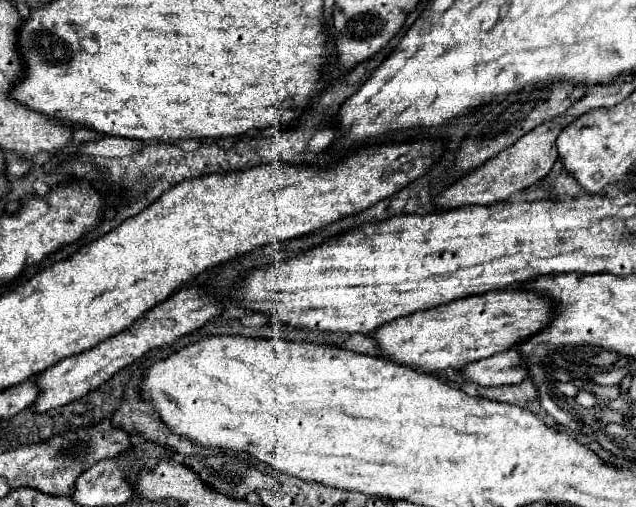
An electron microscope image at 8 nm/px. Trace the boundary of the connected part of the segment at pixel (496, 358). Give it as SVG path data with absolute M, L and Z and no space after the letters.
M515 349L491 355L487 359L479 359L467 367L463 367L461 375L467 381L475 381L483 387L495 387L495 385L515 385L529 377L527 367L523 367L523 361L519 361L521 355Z

